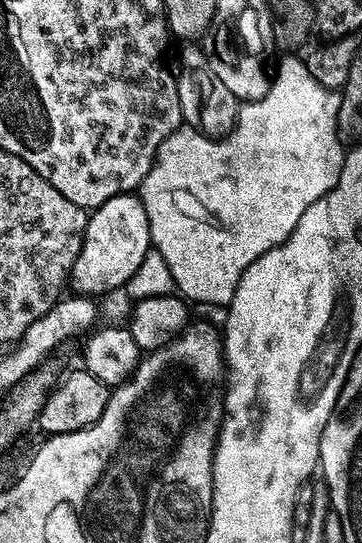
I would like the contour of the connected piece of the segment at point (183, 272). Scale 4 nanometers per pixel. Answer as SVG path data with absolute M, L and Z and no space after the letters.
M293 54L286 55L277 68L277 76L272 77L271 90L262 100L251 100L242 103L237 110L237 125L226 138L217 139L212 136L204 136L196 127L182 126L175 129L161 145L157 148L157 154L153 157L153 165L148 174L143 178L139 195L143 202L143 210L147 210L147 222L149 223L149 238L154 249L163 256L167 267L171 270L173 287L186 301L194 304L221 304L228 306L231 298L239 286L239 278L267 250L279 246L295 230L299 218L303 218L303 210L311 206L323 194L327 194L339 182L341 167L345 161L346 149L341 148L342 137L339 130L333 127L333 96L325 96L321 92L321 83L313 84L316 77L309 80L311 76L305 76L305 71L310 69L307 63L303 68L301 65L306 62L304 59L300 64L293 64Z

